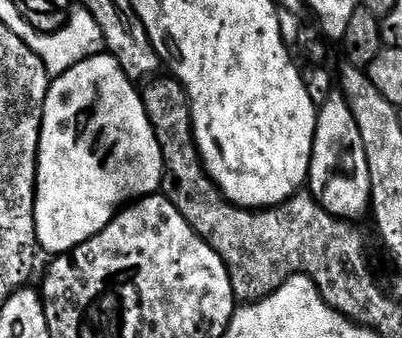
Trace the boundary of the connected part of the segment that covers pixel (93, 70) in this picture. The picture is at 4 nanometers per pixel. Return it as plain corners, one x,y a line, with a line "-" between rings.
106,52
93,54
83,62
76,63
72,68
57,75
50,83
50,91
42,113
42,131
38,141
38,181
34,188
34,223
36,224
38,245
43,251
47,250
50,256
69,254
80,244
84,244
92,236
99,234
111,222
115,214
127,204
140,198
149,198
150,195
161,191
162,179
166,173
164,156
158,143
158,133
154,131
154,125
150,122
148,112
142,103
141,93
137,89
134,91
134,86
135,83
122,71
118,61
111,58

